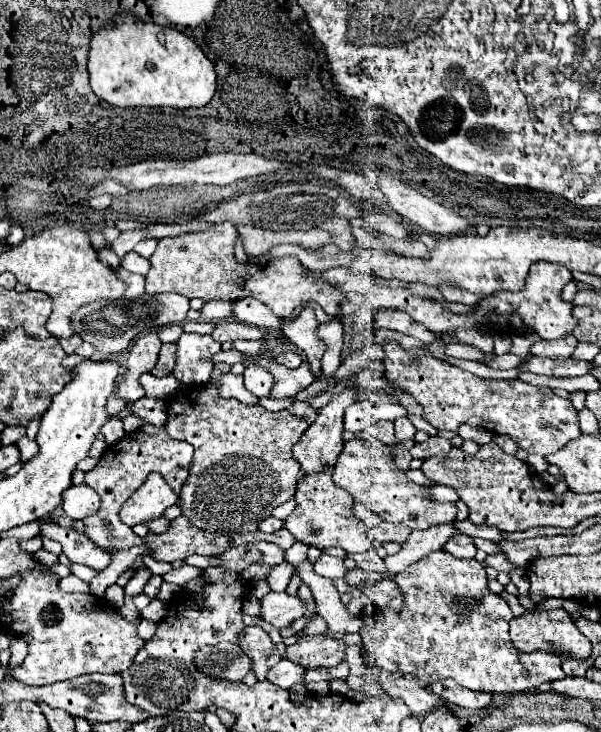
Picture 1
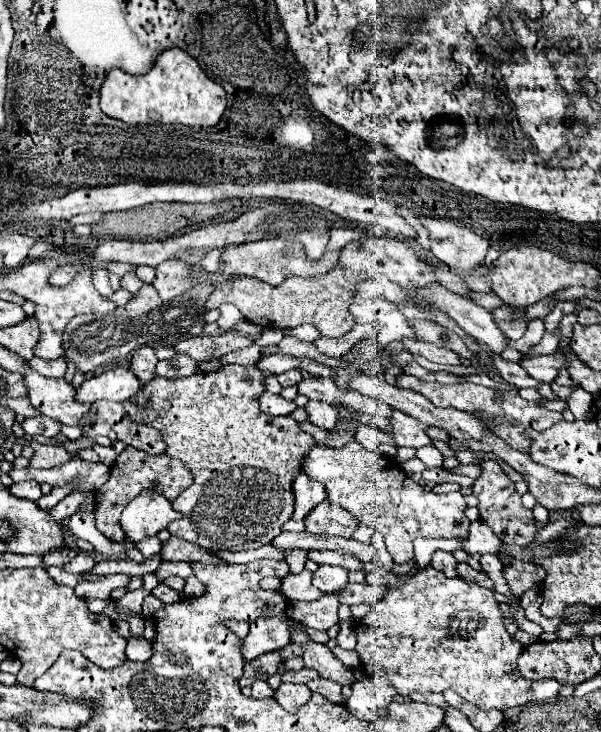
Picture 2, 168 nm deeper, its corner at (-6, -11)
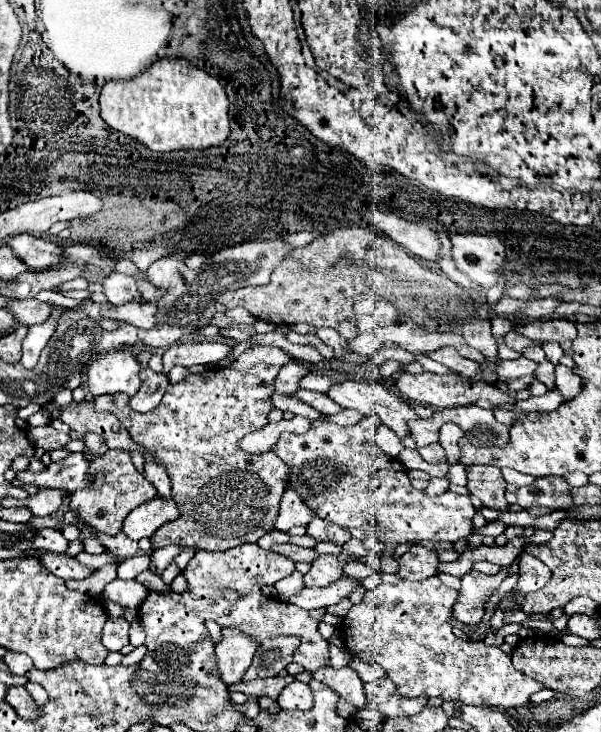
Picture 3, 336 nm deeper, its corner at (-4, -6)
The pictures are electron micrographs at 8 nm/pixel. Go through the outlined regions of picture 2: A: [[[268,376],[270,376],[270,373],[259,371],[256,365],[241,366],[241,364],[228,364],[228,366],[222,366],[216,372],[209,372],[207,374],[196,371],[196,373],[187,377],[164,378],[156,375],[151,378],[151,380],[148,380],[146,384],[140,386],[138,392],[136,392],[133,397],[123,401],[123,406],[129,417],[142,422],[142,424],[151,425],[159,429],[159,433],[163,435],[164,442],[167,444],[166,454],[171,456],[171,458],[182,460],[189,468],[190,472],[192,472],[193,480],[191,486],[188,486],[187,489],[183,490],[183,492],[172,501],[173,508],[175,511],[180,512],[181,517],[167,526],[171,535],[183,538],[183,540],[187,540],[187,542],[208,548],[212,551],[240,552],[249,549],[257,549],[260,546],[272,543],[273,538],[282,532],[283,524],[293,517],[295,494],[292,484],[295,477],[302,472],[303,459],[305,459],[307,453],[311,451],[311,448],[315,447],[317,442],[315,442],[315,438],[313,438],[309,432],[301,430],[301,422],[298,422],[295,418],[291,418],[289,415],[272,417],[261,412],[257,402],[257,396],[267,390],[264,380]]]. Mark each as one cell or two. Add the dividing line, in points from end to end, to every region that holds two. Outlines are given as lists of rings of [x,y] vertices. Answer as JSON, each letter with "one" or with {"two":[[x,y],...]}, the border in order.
{"A":"one"}

